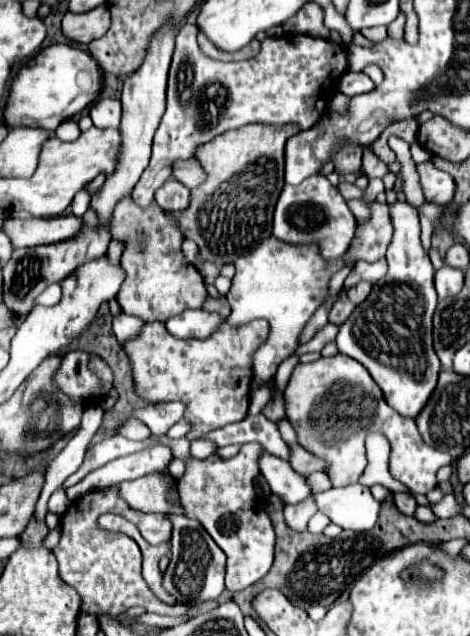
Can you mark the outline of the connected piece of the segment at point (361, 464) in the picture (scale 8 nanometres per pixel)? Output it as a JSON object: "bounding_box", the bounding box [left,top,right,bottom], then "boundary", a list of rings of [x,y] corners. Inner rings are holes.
{"bounding_box":[283,353,453,495],"boundary":[[[337,353],[333,357],[321,357],[313,363],[297,363],[283,391],[283,399],[285,415],[297,433],[297,443],[327,463],[325,473],[329,475],[333,487],[357,483],[367,467],[365,437],[369,433],[383,433],[387,437],[391,445],[389,471],[415,493],[425,495],[431,491],[437,485],[437,469],[453,463],[451,455],[435,451],[431,445],[423,443],[415,421],[401,417],[395,409],[391,409],[369,371],[347,355]],[[335,383],[345,383],[345,387],[351,387],[363,395],[335,395]]]}

